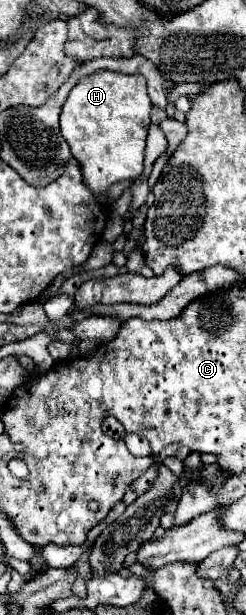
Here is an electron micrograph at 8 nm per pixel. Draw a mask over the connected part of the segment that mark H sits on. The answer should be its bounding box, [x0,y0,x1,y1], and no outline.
[60,71,150,203]

